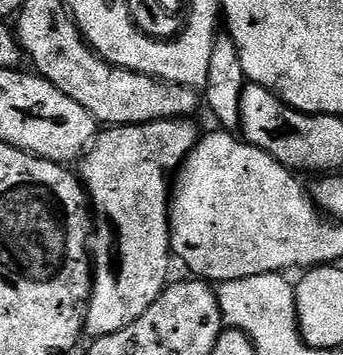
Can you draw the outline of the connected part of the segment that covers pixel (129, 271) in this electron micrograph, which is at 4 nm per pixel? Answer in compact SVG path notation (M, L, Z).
M165 118L139 126L111 126L103 129L90 143L80 159L80 177L86 187L93 213L102 217L106 231L97 235L92 246L94 286L90 290L90 307L86 313L85 333L91 339L103 338L120 328L128 328L166 291L171 281L170 262L170 199L172 175L198 143L200 129L190 118Z

